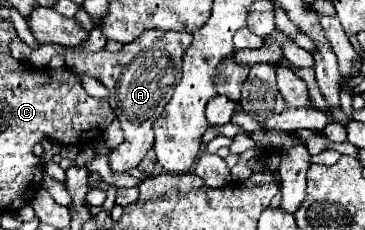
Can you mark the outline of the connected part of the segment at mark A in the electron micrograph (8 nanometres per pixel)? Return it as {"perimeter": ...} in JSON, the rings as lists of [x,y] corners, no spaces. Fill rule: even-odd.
{"perimeter":[[[150,29],[134,39],[134,43],[126,43],[118,53],[108,53],[104,49],[90,55],[64,53],[66,67],[100,79],[110,91],[110,107],[120,119],[126,137],[124,143],[120,143],[110,153],[110,169],[114,173],[128,173],[130,169],[138,167],[146,151],[152,147],[152,123],[170,101],[172,83],[182,77],[182,55],[190,43],[192,33]]]}

